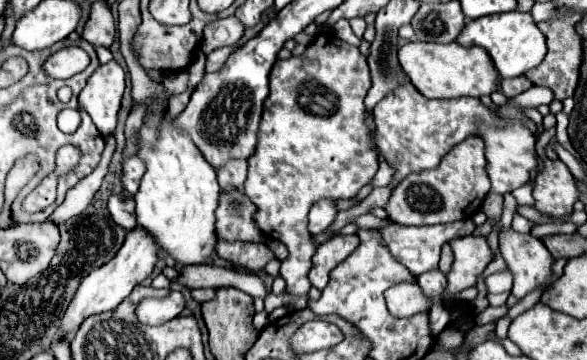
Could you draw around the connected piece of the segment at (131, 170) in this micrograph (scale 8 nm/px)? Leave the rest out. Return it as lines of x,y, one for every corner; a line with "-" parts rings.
130,156
130,158
124,162
122,182
124,182
126,192
136,194
136,190
138,190
138,186
140,186
140,178
144,176
144,170
146,170
146,164
144,164
142,158
138,158
138,156

